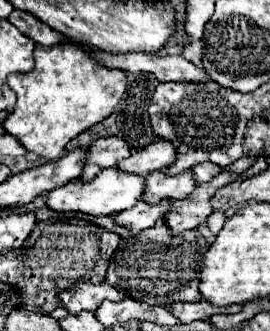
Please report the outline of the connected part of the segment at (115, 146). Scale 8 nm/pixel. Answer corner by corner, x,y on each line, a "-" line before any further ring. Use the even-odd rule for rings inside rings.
105,137
105,139
97,139
87,149
85,163
93,163
93,165
105,169
105,167
115,167
121,159
125,159
129,155
131,155
131,149
121,137

